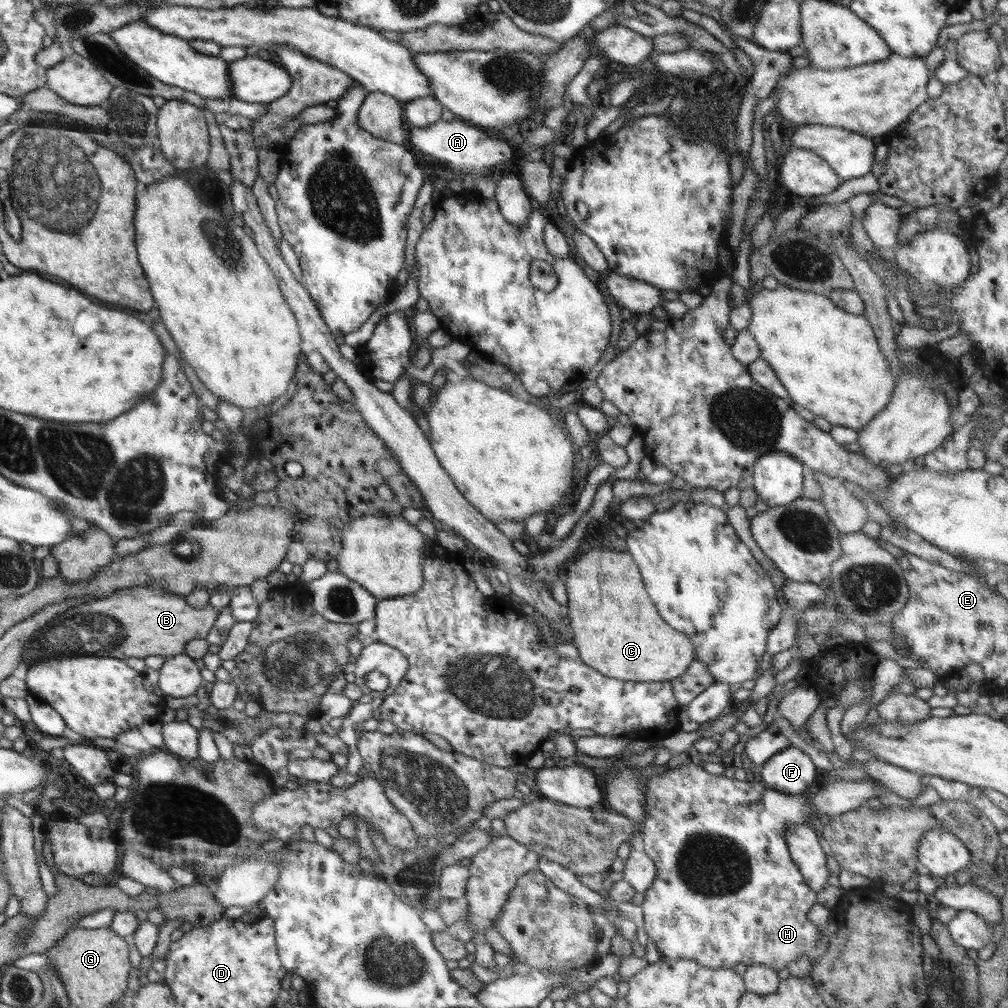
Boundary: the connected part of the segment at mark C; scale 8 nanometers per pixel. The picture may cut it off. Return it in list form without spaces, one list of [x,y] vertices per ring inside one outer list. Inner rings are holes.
[[[590,550],[568,566],[565,612],[582,662],[610,678],[664,682],[679,677],[695,659],[690,639],[662,620],[628,551]]]

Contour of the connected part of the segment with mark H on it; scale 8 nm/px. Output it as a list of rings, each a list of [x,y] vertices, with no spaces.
[[[688,763],[682,764],[679,768],[669,769],[662,774],[652,775],[647,782],[645,791],[646,813],[644,814],[644,827],[642,834],[642,850],[656,865],[656,878],[649,884],[645,890],[644,901],[642,902],[644,930],[649,937],[649,942],[658,946],[662,956],[668,959],[680,960],[689,958],[699,962],[706,968],[730,967],[742,964],[747,965],[766,965],[775,971],[785,968],[790,962],[796,960],[803,954],[811,955],[816,951],[816,945],[819,941],[819,932],[828,929],[820,928],[812,924],[807,919],[807,914],[811,906],[816,903],[816,892],[808,886],[808,883],[798,868],[793,865],[788,845],[786,845],[786,826],[788,824],[806,824],[810,820],[818,819],[819,816],[836,817],[857,810],[860,806],[866,805],[868,799],[877,797],[884,786],[871,779],[862,779],[859,781],[843,781],[836,779],[824,787],[818,787],[816,793],[810,791],[808,798],[800,795],[786,795],[776,790],[770,789],[765,783],[742,781],[736,778],[728,778],[725,775],[710,774],[700,764]]]

